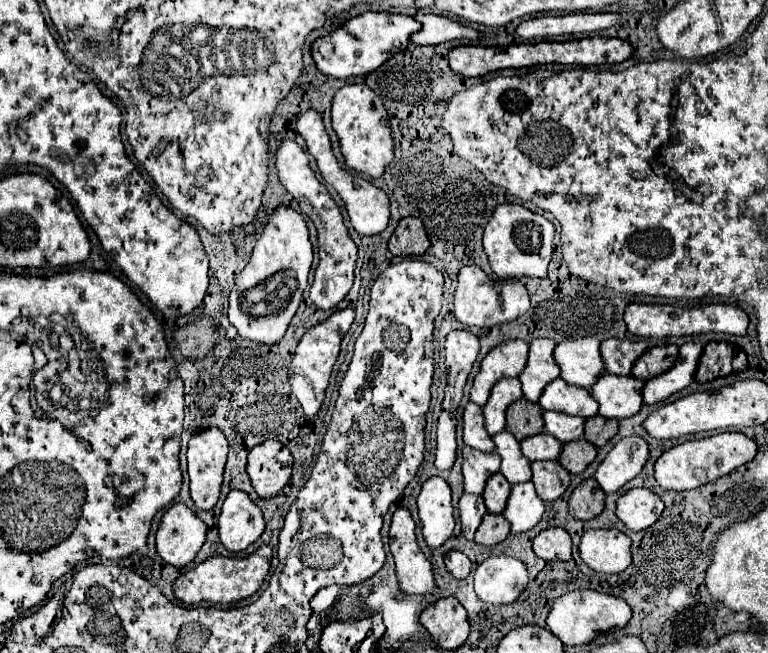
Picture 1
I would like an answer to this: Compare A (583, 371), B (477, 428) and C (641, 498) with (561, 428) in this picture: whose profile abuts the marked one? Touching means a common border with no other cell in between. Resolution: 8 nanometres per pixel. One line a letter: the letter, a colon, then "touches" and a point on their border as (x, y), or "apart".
A: apart
B: apart
C: apart

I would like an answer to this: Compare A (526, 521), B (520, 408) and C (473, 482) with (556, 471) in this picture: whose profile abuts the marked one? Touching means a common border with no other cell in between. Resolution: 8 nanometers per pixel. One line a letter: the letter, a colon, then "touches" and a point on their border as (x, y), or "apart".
A: touches (536, 491)
B: apart
C: apart

